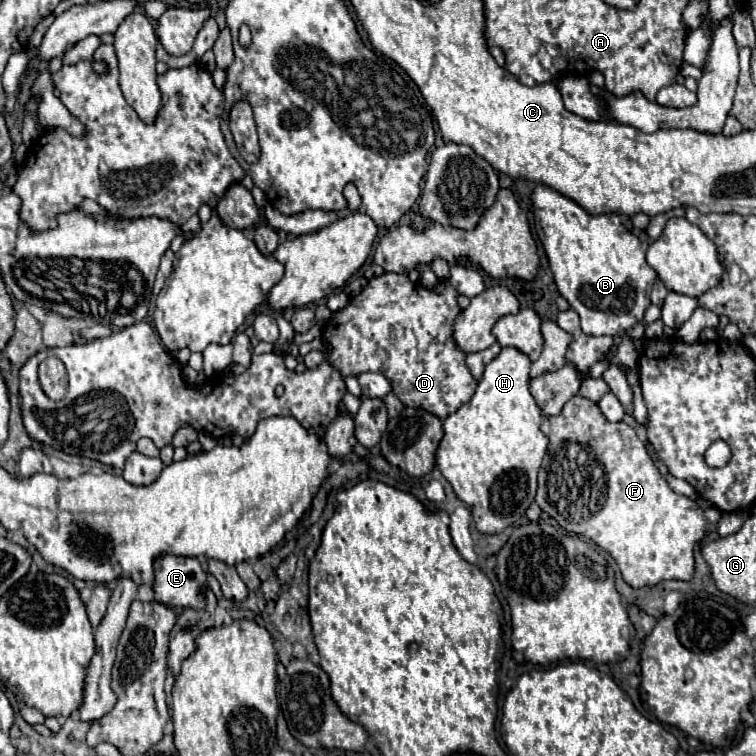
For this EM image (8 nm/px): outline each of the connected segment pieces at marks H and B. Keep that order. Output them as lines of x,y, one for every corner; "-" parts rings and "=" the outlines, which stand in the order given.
502,348
500,354
486,366
472,400
458,408
442,424
444,436
436,450
436,466
452,484
458,500
462,500
472,510
478,532
500,534
508,526
518,526
536,494
536,476
546,454
548,438
540,432
542,412
530,394
528,372
530,360
522,352
516,348
=
542,184
536,186
532,194
532,202
534,202
536,234
546,250
550,270
554,274
554,282
558,286
558,292
578,312
582,332
590,336
626,334
626,330
630,330
634,322
642,320
646,308
650,306
650,290
656,280
654,268
646,264
646,250
650,246
650,240
644,234
644,230
640,230
640,236
638,236
630,218
620,216
620,214
604,214
604,218
592,216
590,212
586,212
582,206
578,206
570,198

